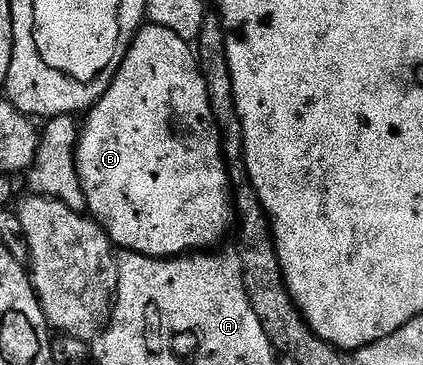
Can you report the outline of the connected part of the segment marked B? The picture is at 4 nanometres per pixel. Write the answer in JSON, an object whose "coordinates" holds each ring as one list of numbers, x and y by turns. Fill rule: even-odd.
{"coordinates":[[146,23,137,32,133,44,129,47,127,58,117,71,113,85,101,95,98,104,93,105,88,113,89,121,85,124,85,133,81,136,81,144,76,145,77,170,81,173,81,185,85,190,85,207,88,215,104,228,110,240,118,249,134,256,150,256,152,260,168,260,181,258,186,254,197,254,209,250,225,236,229,228,229,212,231,213,231,183,229,167,222,151,221,128,212,113,211,98,208,97,208,82,202,72,198,53,190,41,179,38,175,30,167,30,167,26]]}

